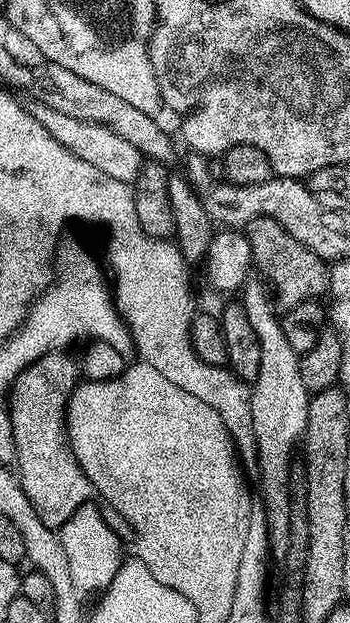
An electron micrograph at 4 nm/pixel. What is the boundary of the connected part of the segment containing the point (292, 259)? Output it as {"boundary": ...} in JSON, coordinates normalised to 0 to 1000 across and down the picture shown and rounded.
{"boundary":[[[777,350],[720,353],[697,364],[697,374],[714,393],[723,425],[734,432],[737,427],[749,432],[746,445],[789,467],[789,485],[797,493],[826,494],[860,485],[891,485],[917,480],[940,467],[937,421],[829,379],[797,356]]]}

